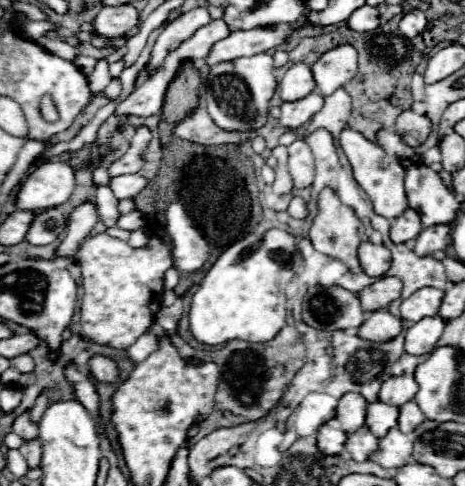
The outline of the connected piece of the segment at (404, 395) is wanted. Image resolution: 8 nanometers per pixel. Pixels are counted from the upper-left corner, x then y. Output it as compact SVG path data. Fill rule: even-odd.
M392 376L388 380L384 380L382 388L380 388L380 400L392 406L402 406L406 402L410 402L418 392L418 384L414 380L414 376Z

